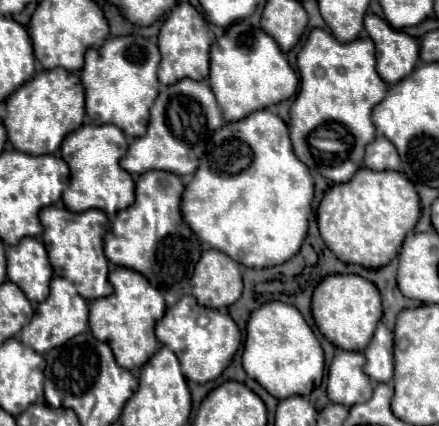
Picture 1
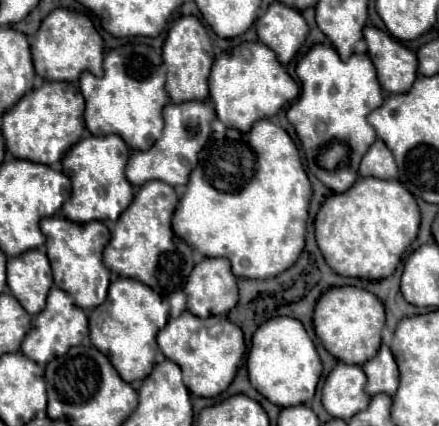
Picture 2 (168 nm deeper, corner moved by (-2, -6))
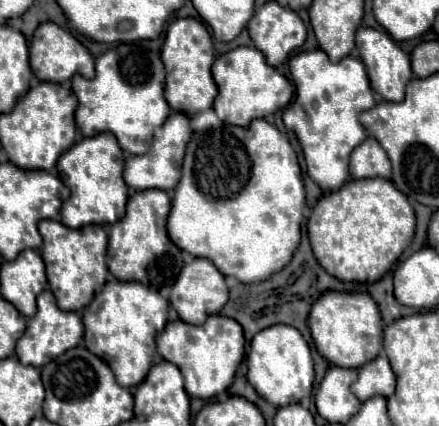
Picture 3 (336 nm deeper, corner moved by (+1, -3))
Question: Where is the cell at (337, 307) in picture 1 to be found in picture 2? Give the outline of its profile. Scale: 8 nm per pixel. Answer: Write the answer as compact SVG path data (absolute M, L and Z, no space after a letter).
M338 286L326 290L314 308L314 330L324 348L346 364L362 366L380 348L380 334L384 328L384 306L368 290L356 286Z

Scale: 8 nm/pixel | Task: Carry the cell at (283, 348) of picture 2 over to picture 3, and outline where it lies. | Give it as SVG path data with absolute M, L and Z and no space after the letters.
M277 323L259 331L251 341L247 365L249 365L249 373L247 373L249 383L267 403L275 407L299 403L303 397L309 397L313 391L315 371L313 371L309 345L303 339L303 335L291 325Z

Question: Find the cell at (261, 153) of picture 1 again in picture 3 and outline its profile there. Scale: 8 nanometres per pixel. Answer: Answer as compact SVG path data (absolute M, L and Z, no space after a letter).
M255 119L245 129L223 123L221 127L195 131L187 143L181 181L167 219L167 233L181 251L213 261L223 275L231 275L241 283L257 283L281 271L291 261L301 239L303 207L301 167L287 137L265 119Z

